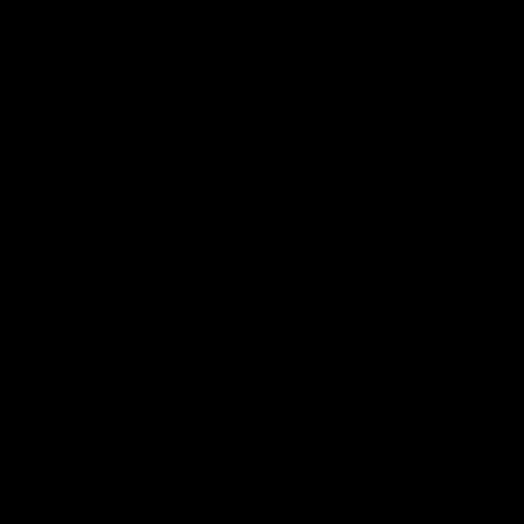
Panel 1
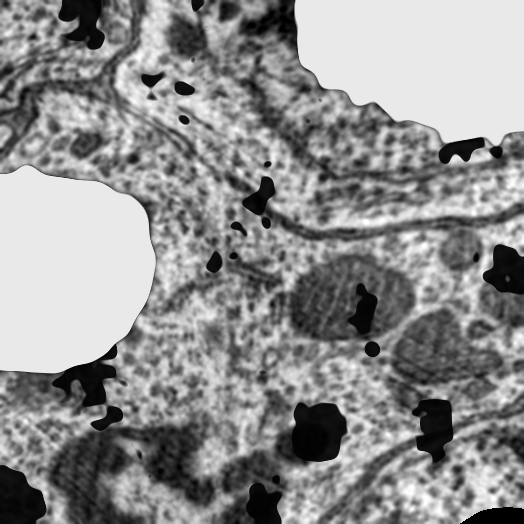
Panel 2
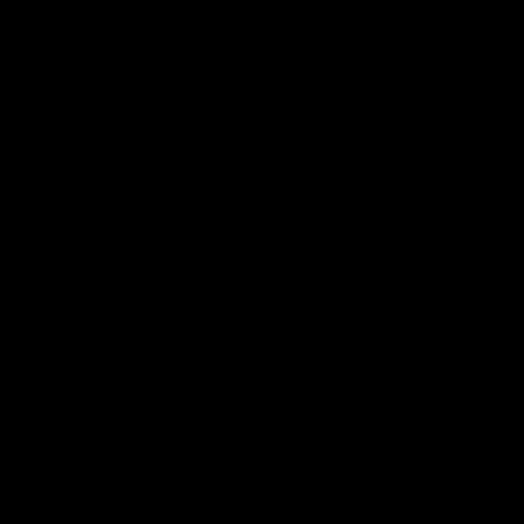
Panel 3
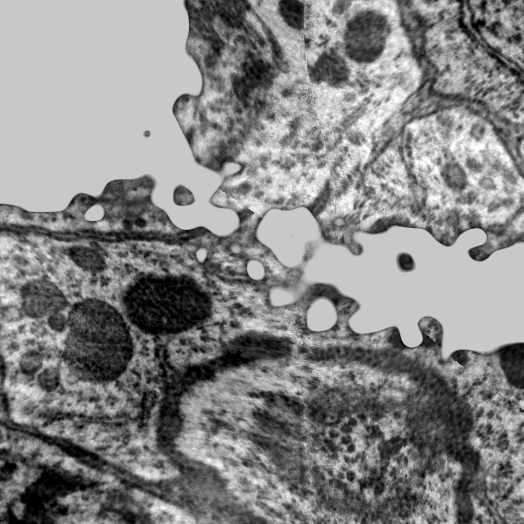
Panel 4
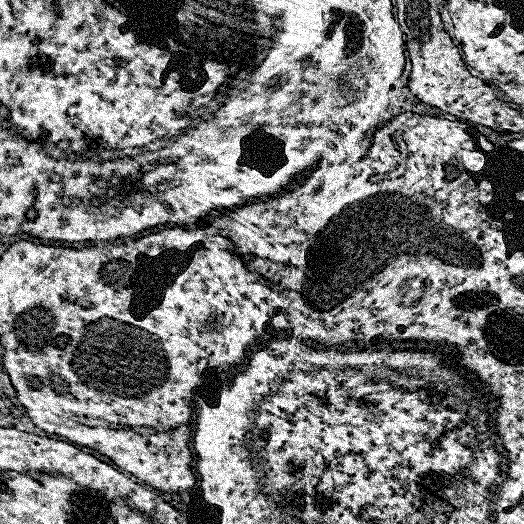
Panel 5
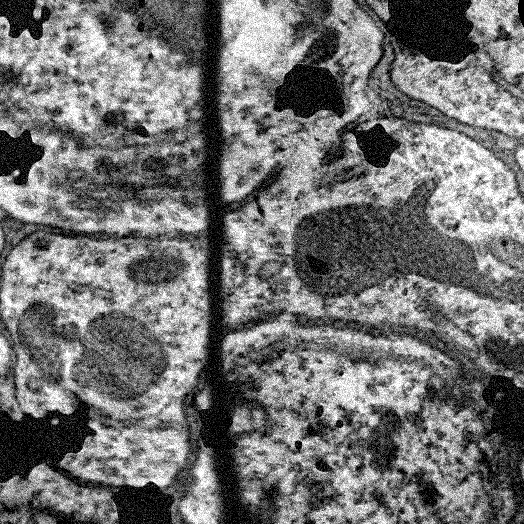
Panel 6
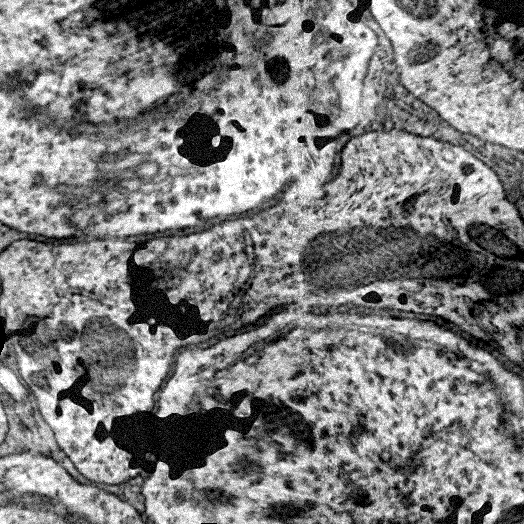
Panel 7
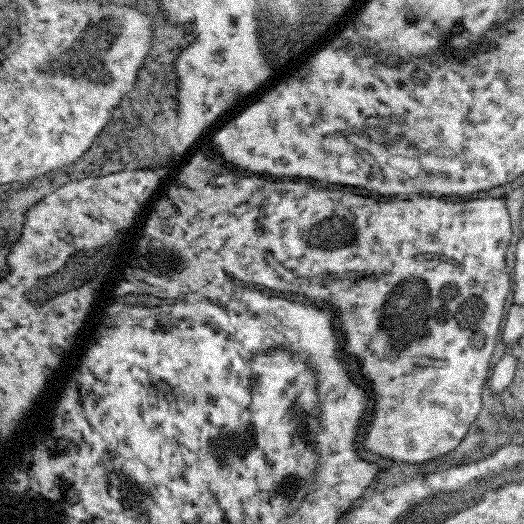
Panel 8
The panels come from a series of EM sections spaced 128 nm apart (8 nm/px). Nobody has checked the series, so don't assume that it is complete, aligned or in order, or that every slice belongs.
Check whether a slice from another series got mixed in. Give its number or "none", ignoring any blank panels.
none

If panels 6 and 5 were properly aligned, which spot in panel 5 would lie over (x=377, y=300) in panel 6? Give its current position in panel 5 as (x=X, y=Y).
(x=382, y=302)

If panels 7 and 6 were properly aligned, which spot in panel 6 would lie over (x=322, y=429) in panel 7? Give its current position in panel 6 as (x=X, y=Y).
(x=290, y=429)

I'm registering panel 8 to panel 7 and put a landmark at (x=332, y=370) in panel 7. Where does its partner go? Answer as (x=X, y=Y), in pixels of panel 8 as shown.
(x=175, y=374)

